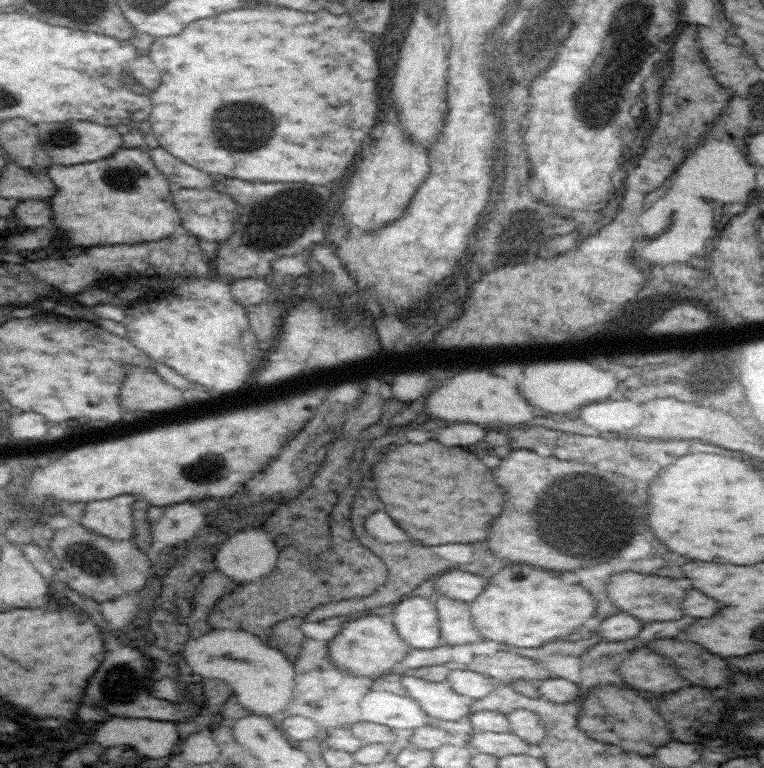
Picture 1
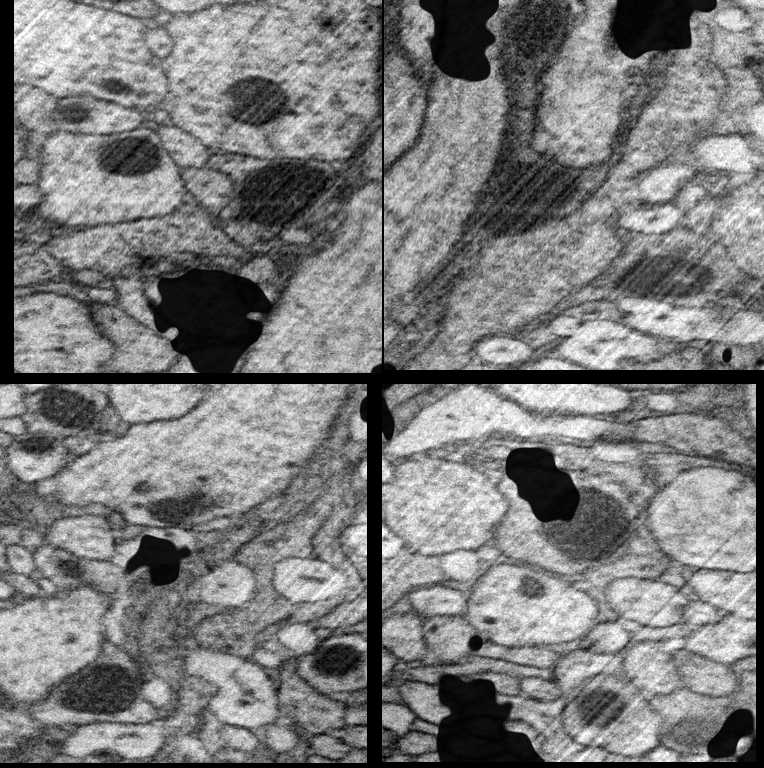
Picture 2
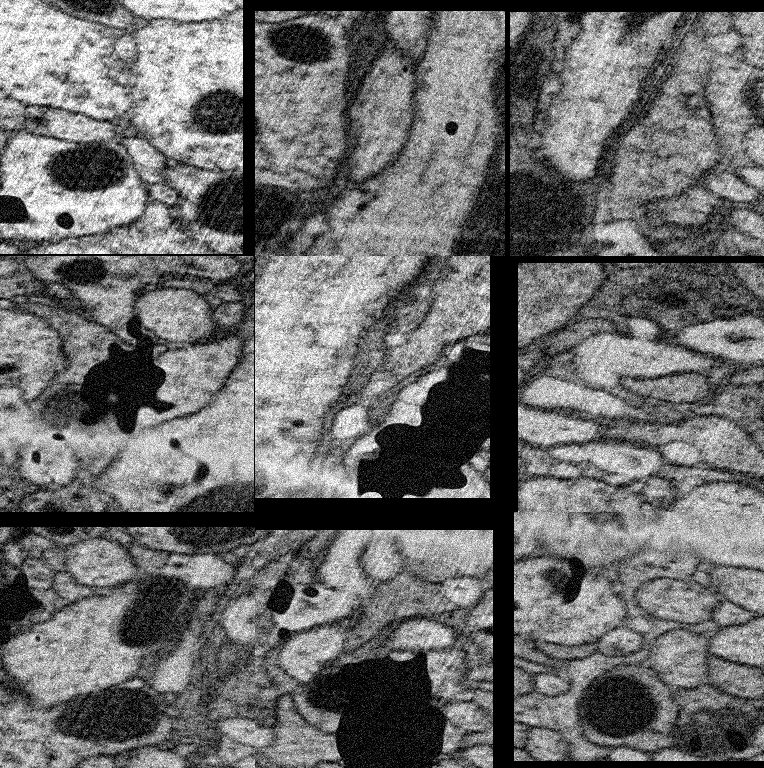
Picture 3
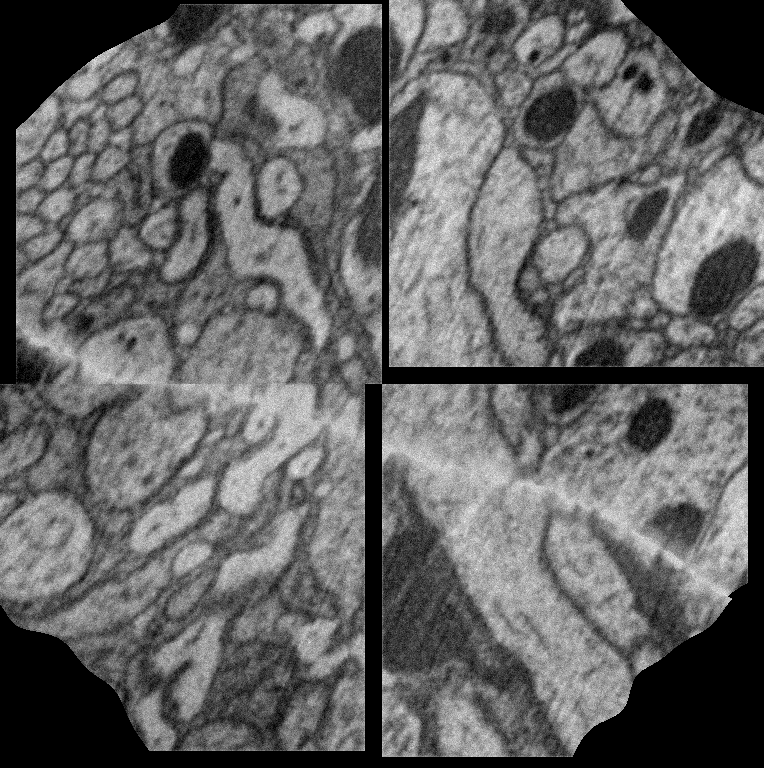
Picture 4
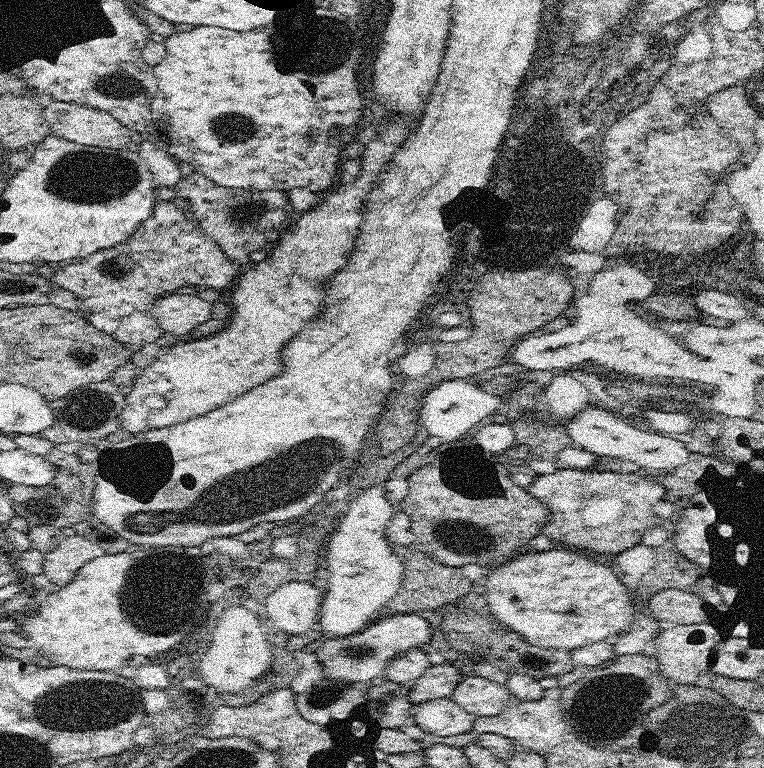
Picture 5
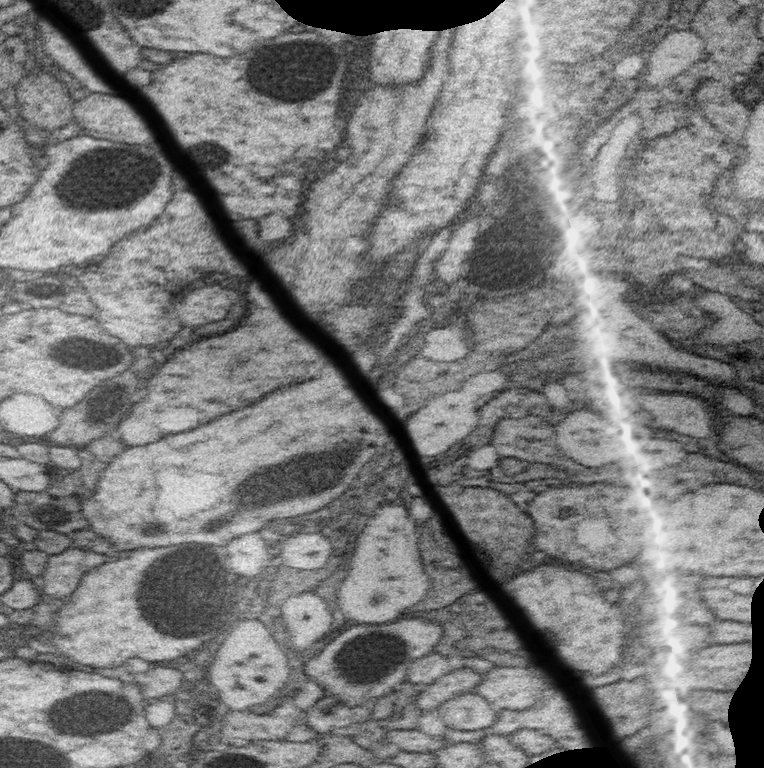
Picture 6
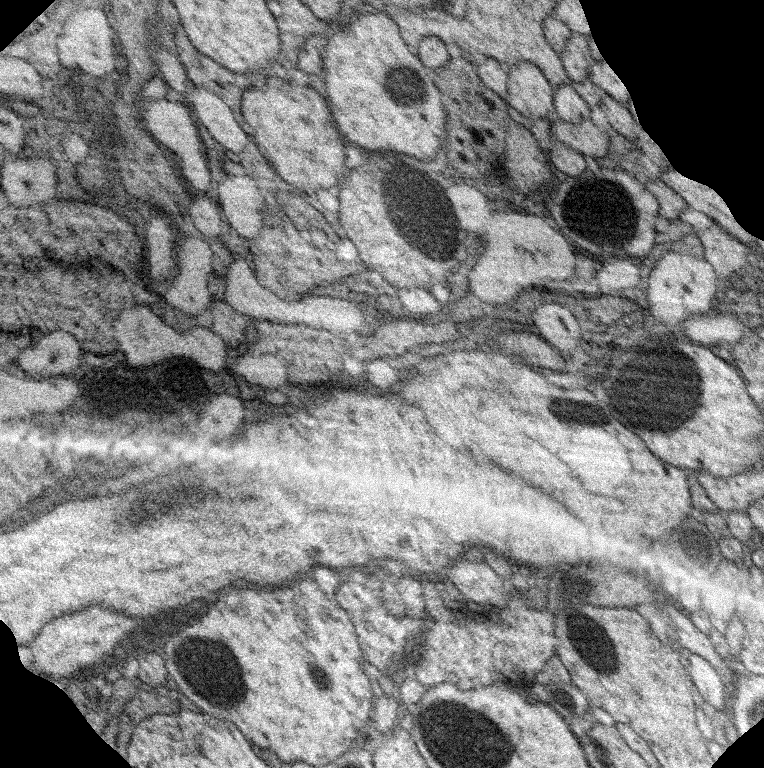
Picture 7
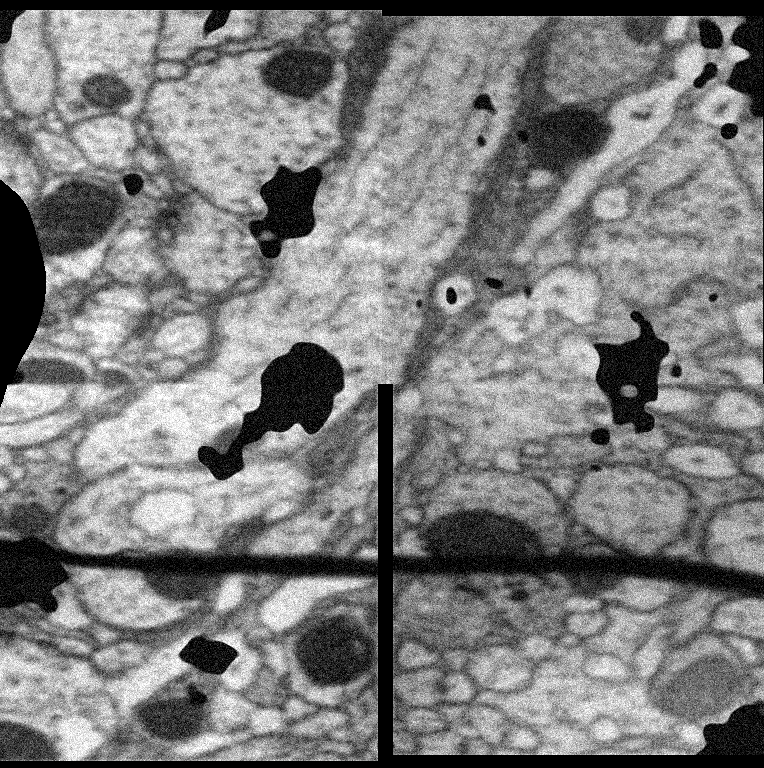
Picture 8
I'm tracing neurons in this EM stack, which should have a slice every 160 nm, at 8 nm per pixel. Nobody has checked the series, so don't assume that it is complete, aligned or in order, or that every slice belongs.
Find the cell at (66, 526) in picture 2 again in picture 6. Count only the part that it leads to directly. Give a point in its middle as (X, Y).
(64, 573)

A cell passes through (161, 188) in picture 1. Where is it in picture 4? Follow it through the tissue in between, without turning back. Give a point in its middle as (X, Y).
(723, 241)

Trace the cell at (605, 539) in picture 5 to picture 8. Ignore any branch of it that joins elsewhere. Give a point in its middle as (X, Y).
(624, 505)

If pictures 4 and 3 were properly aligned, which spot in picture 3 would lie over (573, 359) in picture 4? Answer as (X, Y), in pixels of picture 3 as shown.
(237, 235)

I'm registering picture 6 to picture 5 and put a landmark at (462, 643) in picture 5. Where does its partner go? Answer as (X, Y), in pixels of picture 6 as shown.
(488, 635)

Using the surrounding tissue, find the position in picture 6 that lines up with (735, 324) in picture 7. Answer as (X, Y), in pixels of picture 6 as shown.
(184, 691)

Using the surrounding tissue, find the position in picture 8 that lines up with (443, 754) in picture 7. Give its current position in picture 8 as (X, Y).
(80, 185)

